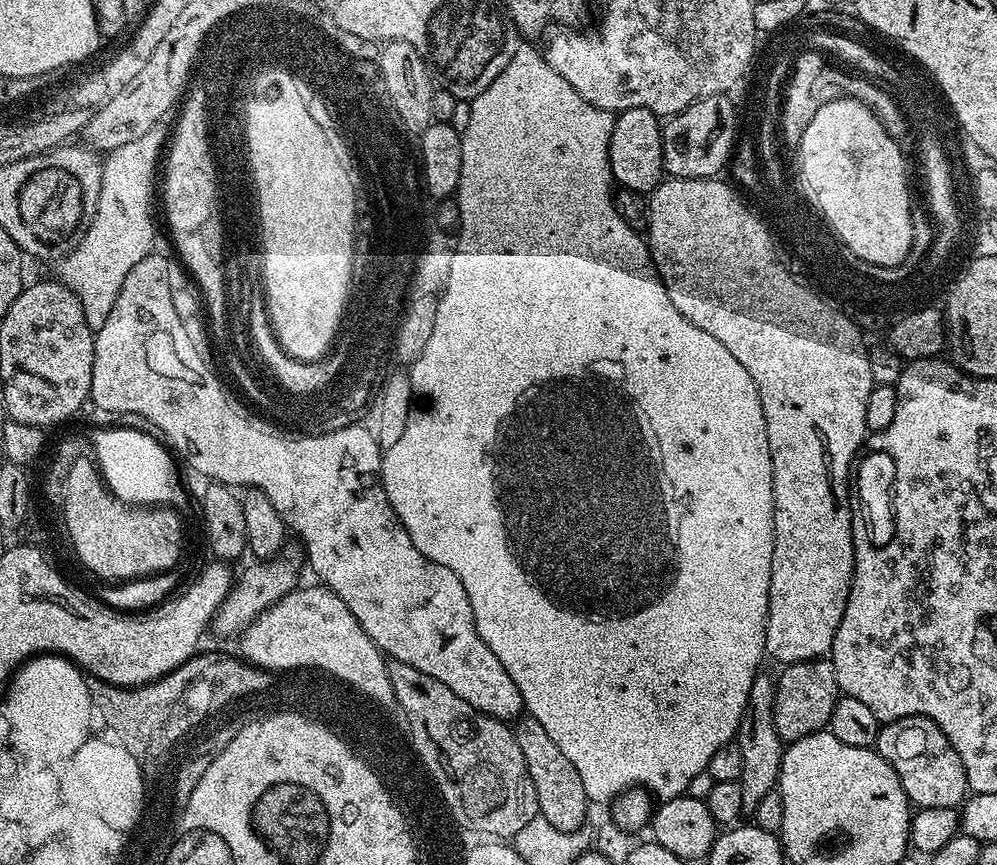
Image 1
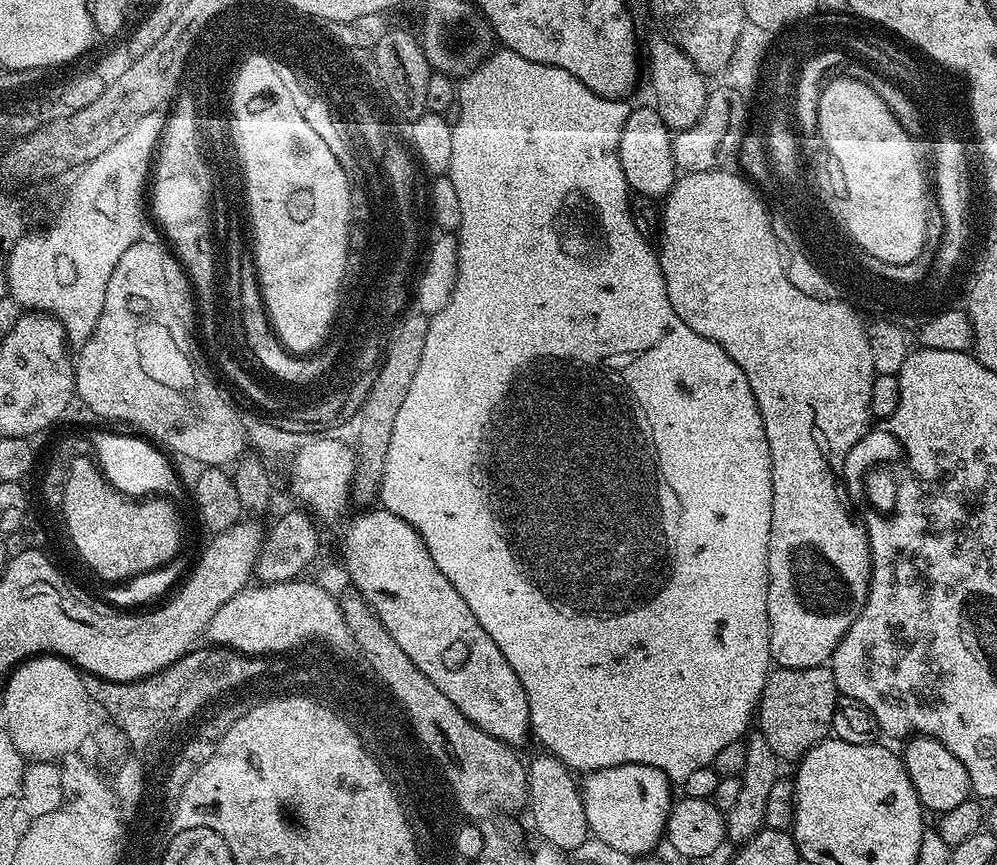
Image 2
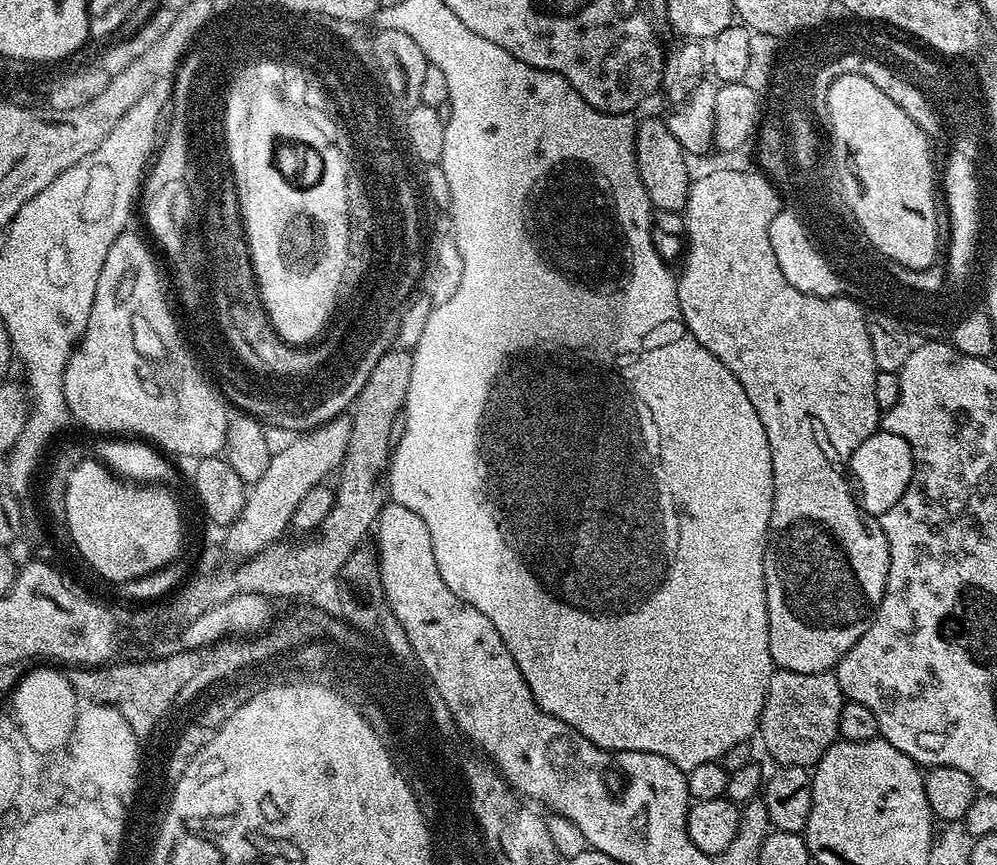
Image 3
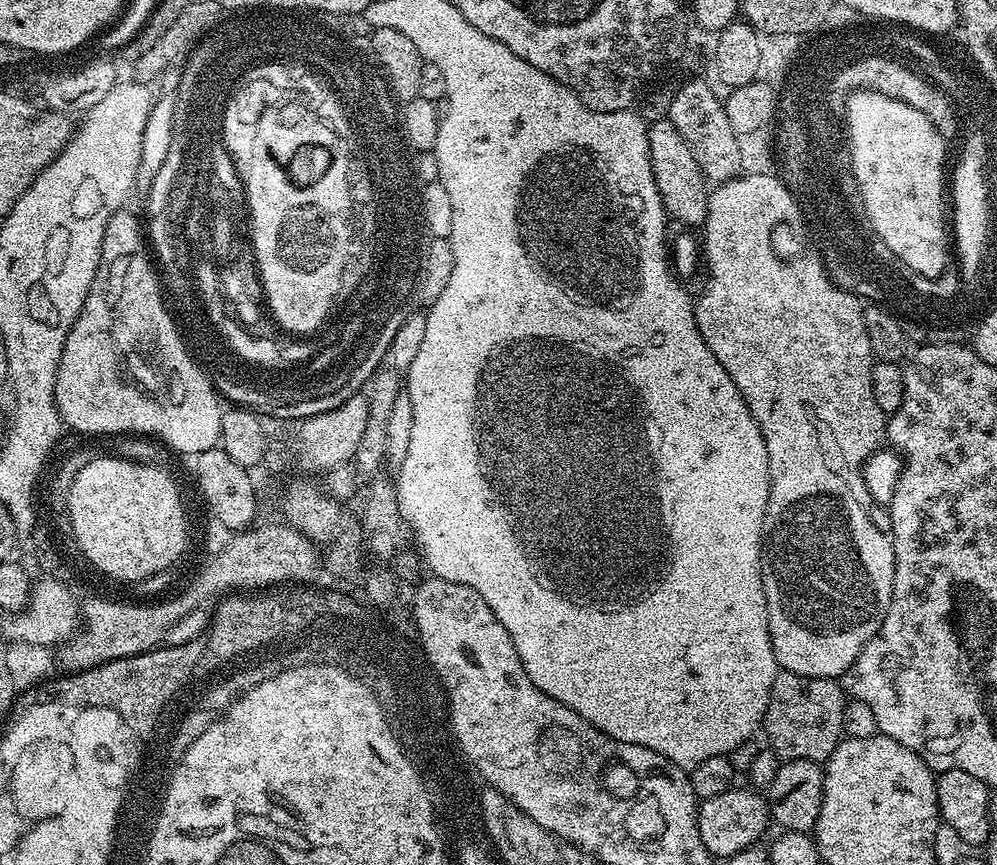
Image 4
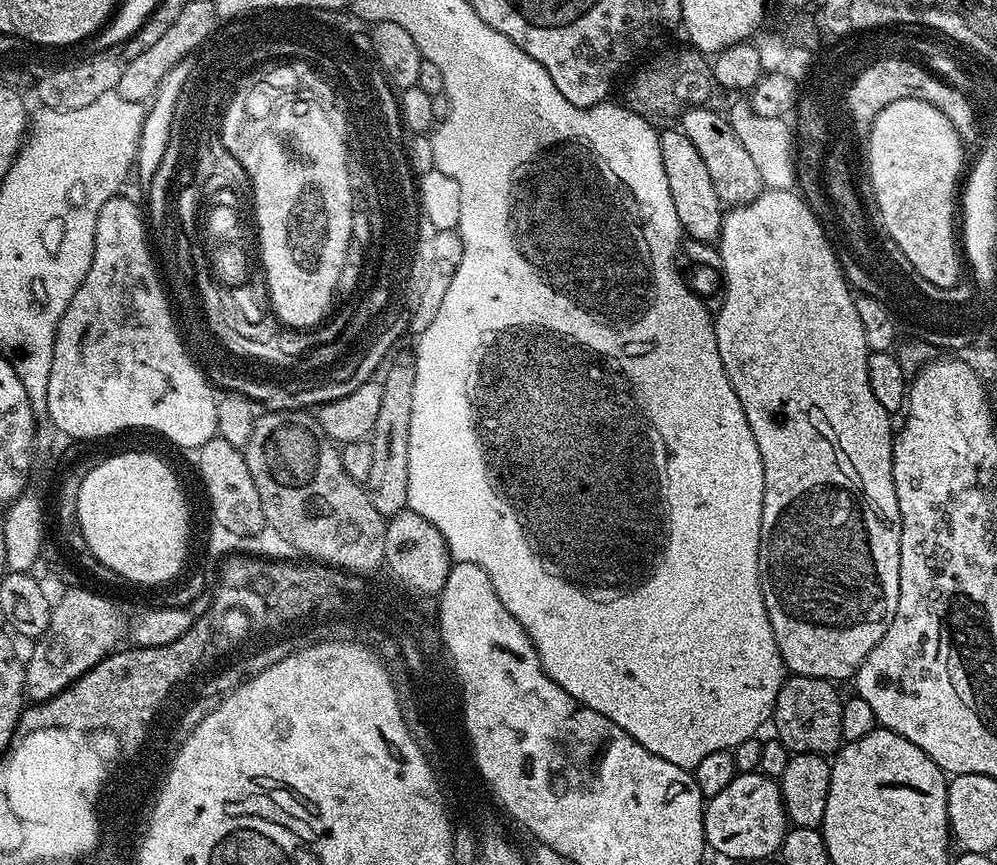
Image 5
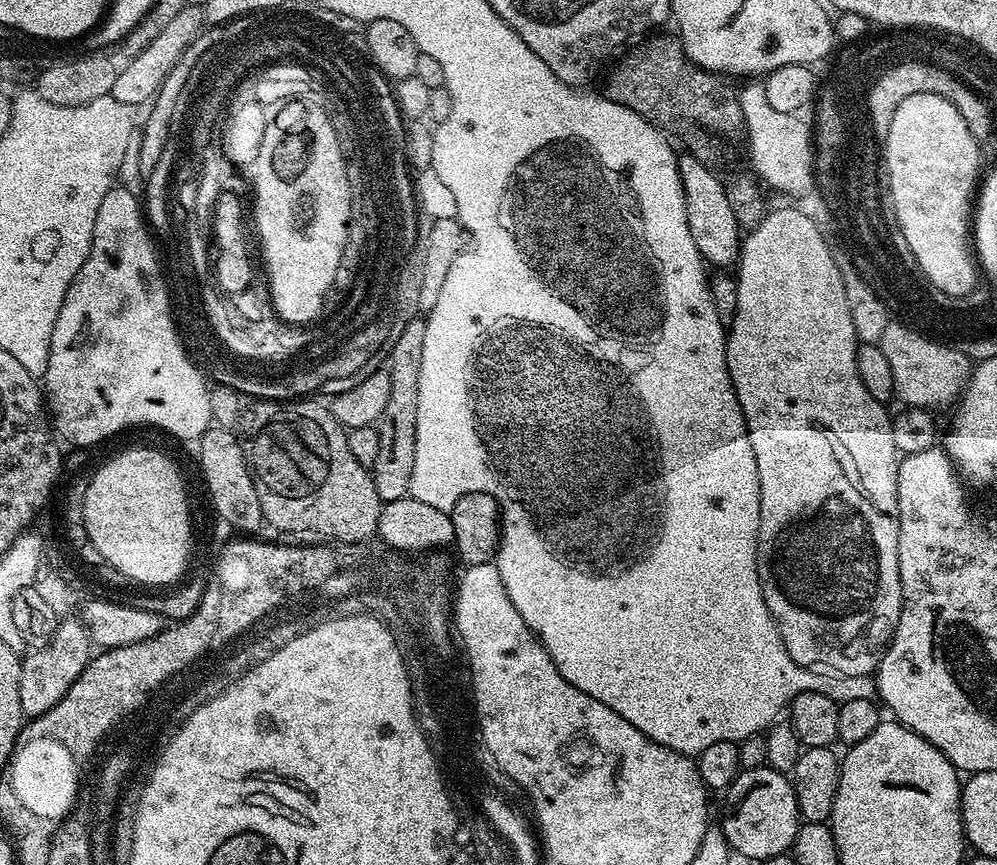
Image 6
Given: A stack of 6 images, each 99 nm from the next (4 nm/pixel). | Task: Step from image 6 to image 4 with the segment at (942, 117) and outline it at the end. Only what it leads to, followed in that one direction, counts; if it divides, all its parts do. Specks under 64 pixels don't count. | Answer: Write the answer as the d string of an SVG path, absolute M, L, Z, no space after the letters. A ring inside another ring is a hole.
M854 92L850 101L850 140L852 153L857 159L858 186L864 190L864 201L872 212L874 230L882 242L890 246L906 262L906 266L934 279L945 275L948 268L948 246L950 250L950 228L944 225L944 204L946 208L946 184L942 174L946 169L946 143L944 132L938 124L930 122L922 110L906 106L906 102L892 101L886 94L877 92Z

